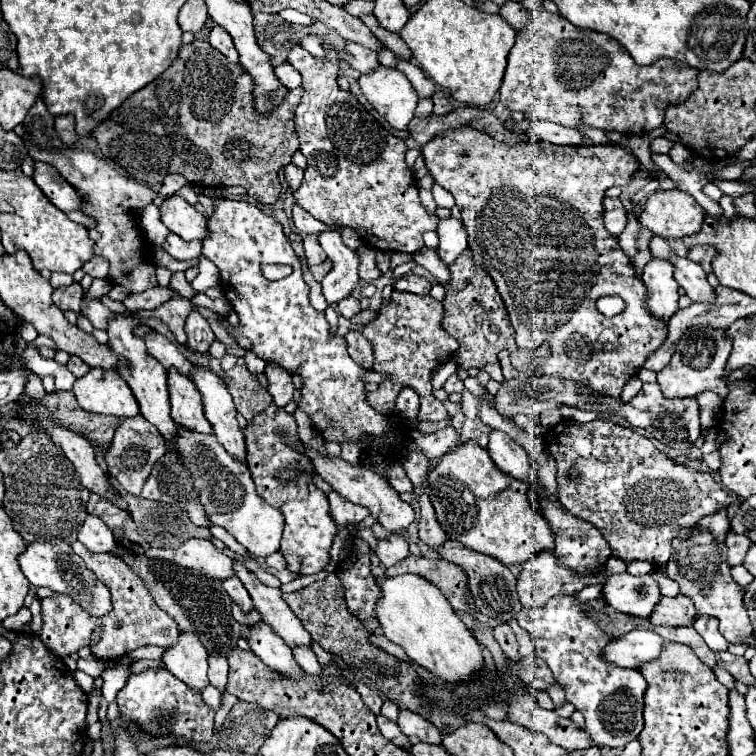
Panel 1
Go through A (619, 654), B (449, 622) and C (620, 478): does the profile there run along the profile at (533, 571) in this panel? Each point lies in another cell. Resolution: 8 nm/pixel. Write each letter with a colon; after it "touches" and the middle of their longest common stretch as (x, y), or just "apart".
A: apart
B: apart
C: touches (619, 558)

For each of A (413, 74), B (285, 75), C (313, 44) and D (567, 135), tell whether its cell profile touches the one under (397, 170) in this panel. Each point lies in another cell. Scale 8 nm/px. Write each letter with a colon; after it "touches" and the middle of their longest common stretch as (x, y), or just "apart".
A: apart
B: touches (297, 71)
C: touches (313, 55)
D: apart

